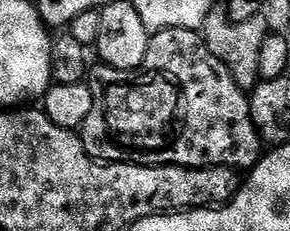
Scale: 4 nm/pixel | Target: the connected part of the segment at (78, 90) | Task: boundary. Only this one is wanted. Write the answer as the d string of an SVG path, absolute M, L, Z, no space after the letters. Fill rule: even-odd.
M161 29L160 32L151 34L152 46L148 49L148 54L144 60L141 69L131 69L130 71L118 71L114 67L103 63L97 64L89 72L84 81L78 83L66 83L65 85L53 84L48 88L48 92L42 98L42 108L44 113L51 121L58 123L58 127L66 127L73 131L78 130L78 136L81 143L84 144L84 150L88 152L89 157L94 161L105 163L127 163L129 165L180 165L183 169L211 169L214 165L224 165L228 169L237 171L250 171L259 163L262 156L262 142L258 131L254 127L254 119L250 115L250 103L248 102L249 94L234 83L230 71L206 47L203 36L195 29ZM140 125L148 132L146 134L140 131Z

